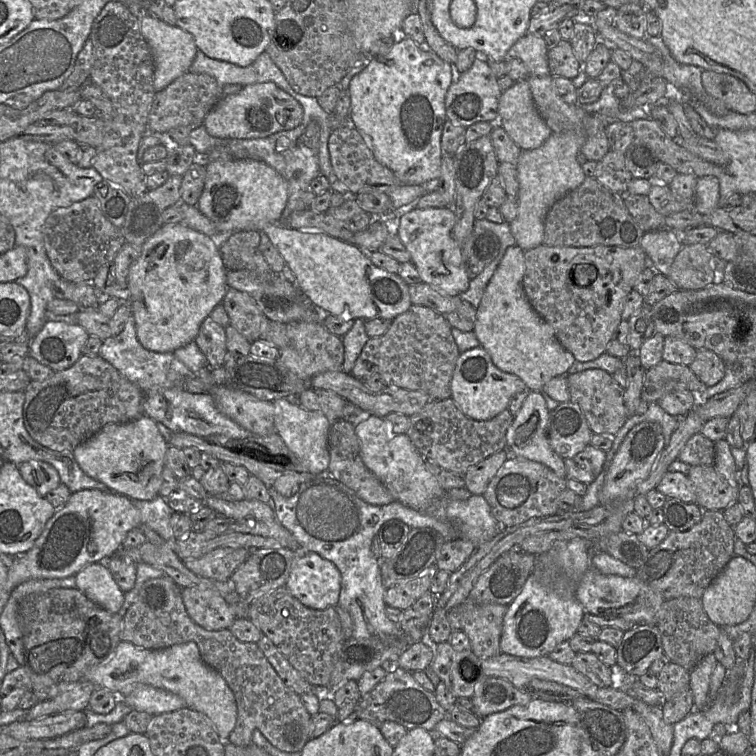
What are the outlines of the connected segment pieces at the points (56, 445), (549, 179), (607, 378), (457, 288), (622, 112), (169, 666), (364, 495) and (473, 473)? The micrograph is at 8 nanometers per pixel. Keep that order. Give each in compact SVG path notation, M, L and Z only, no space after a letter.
M82 355L71 367L54 372L42 381L32 381L25 389L24 426L39 444L54 451L73 451L76 446L111 423L127 423L143 413L144 393L138 385L124 377L109 362L100 357Z
M584 130L552 133L539 148L521 152L518 162L518 214L510 223L517 245L527 251L543 244L545 218L552 207L569 191L580 186L586 175L579 162L581 148L586 141Z
M587 369L567 375L570 402L576 403L582 410L591 431L595 434L614 437L627 419L627 411L624 403L625 389L623 389L611 374L602 369Z
M413 208L400 219L396 234L411 255L424 283L450 296L460 296L469 288L470 279L462 257L462 247L453 237L455 213L452 208Z
M619 77L604 88L599 100L592 104L581 105L589 114L599 114L611 119L624 122L632 122L640 119L650 119L650 110L642 108L624 109L621 100L615 95L616 88L623 84L624 80Z
M120 641L112 657L107 662L88 669L84 680L114 692L120 699L141 684L176 694L185 701L186 707L203 713L211 720L222 741L228 741L237 722L238 710L233 691L217 670L202 661L195 642L154 650Z
M347 420L332 422L328 446L330 463L328 472L336 480L352 489L362 500L372 505L386 505L395 501L382 482L366 467L360 455L360 440L355 432L355 423Z
M502 450L471 466L463 476L465 488L472 495L483 495L490 481L511 456L508 450Z

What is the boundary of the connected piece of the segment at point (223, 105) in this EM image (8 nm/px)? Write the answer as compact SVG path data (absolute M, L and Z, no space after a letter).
M273 82L244 86L239 92L223 96L207 113L203 126L217 138L264 138L297 127L303 120L303 108L292 96Z

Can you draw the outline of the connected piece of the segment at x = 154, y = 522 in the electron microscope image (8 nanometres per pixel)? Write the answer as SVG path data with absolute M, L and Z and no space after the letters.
M159 494L152 500L131 499L131 501L140 511L143 524L154 530L165 541L173 542L175 540L170 526L173 511L164 497Z

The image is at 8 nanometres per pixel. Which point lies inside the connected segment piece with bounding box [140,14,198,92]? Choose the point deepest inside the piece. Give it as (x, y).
(173, 49)

